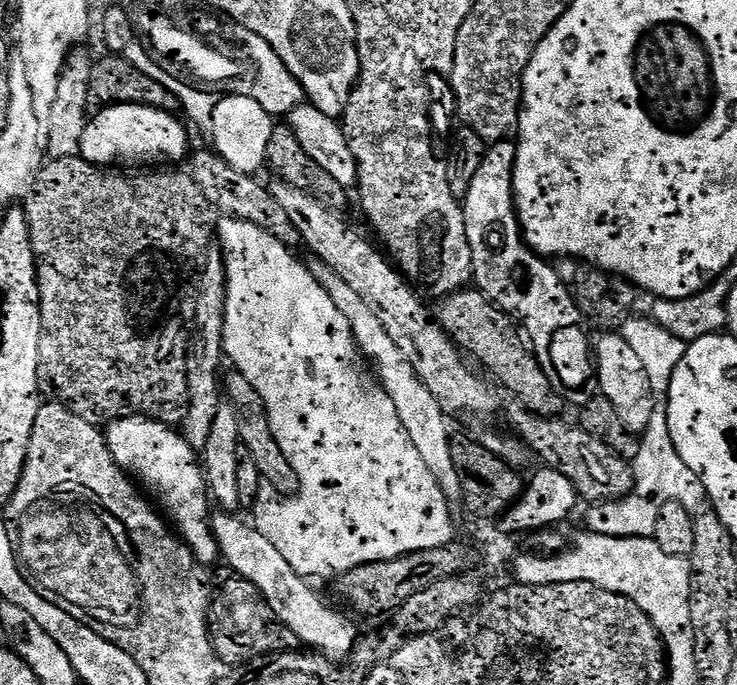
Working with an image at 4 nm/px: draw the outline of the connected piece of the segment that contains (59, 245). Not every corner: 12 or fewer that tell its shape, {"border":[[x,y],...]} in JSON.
{"border":[[49,159],[26,199],[40,382],[183,425],[214,209]]}

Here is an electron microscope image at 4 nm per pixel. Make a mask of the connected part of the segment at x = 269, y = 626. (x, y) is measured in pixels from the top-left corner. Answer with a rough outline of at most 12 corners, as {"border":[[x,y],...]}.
{"border":[[256,587],[213,595],[208,631],[228,666],[297,647]]}

